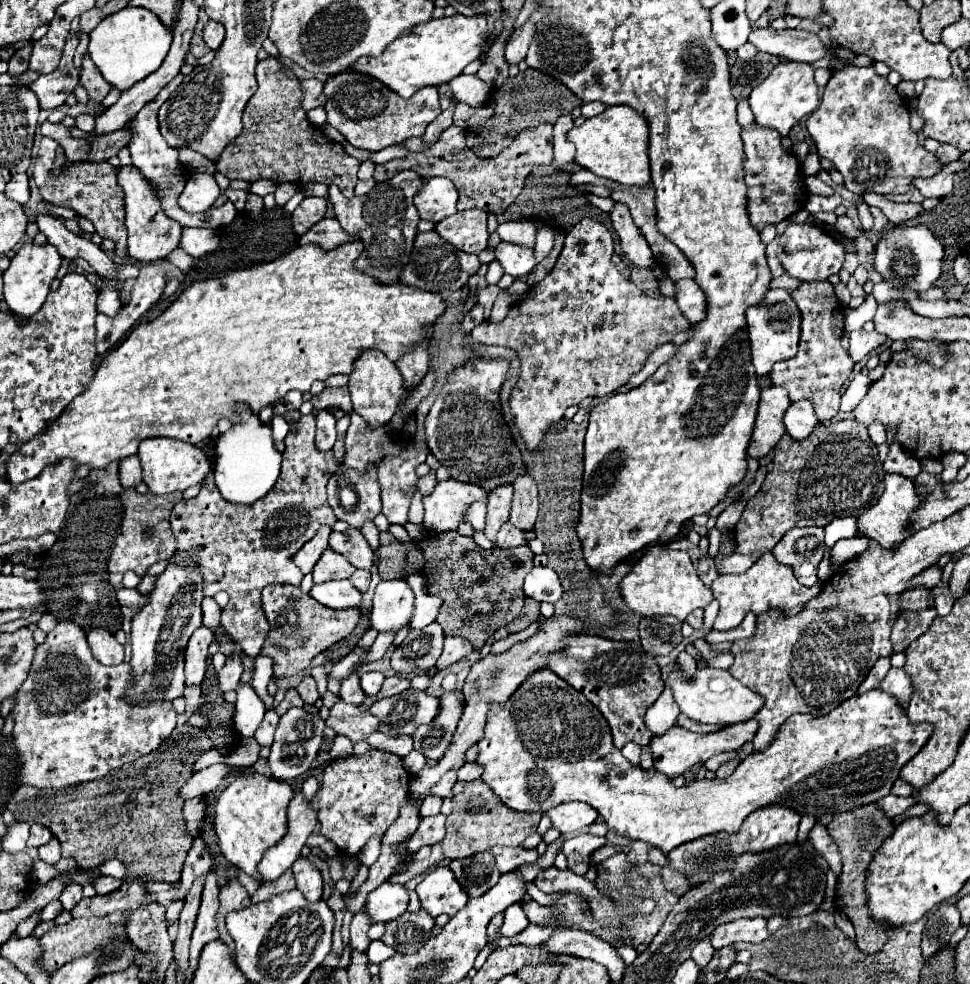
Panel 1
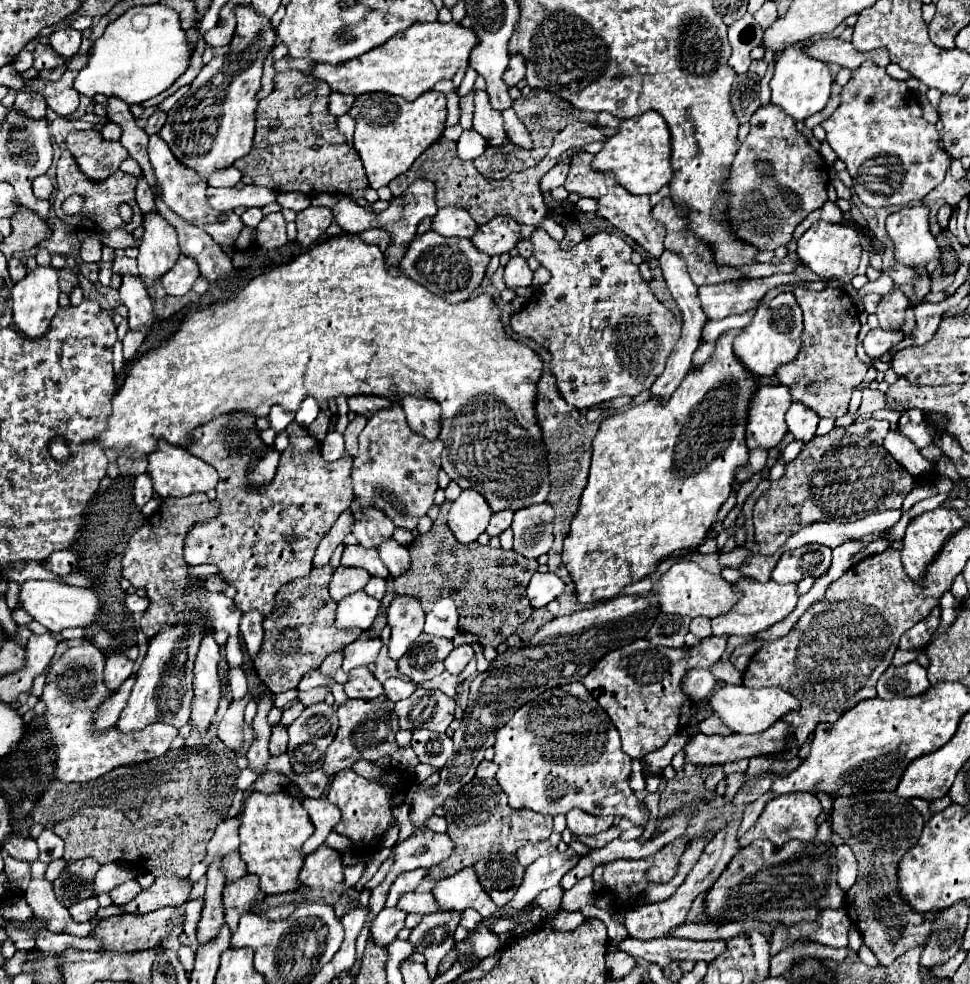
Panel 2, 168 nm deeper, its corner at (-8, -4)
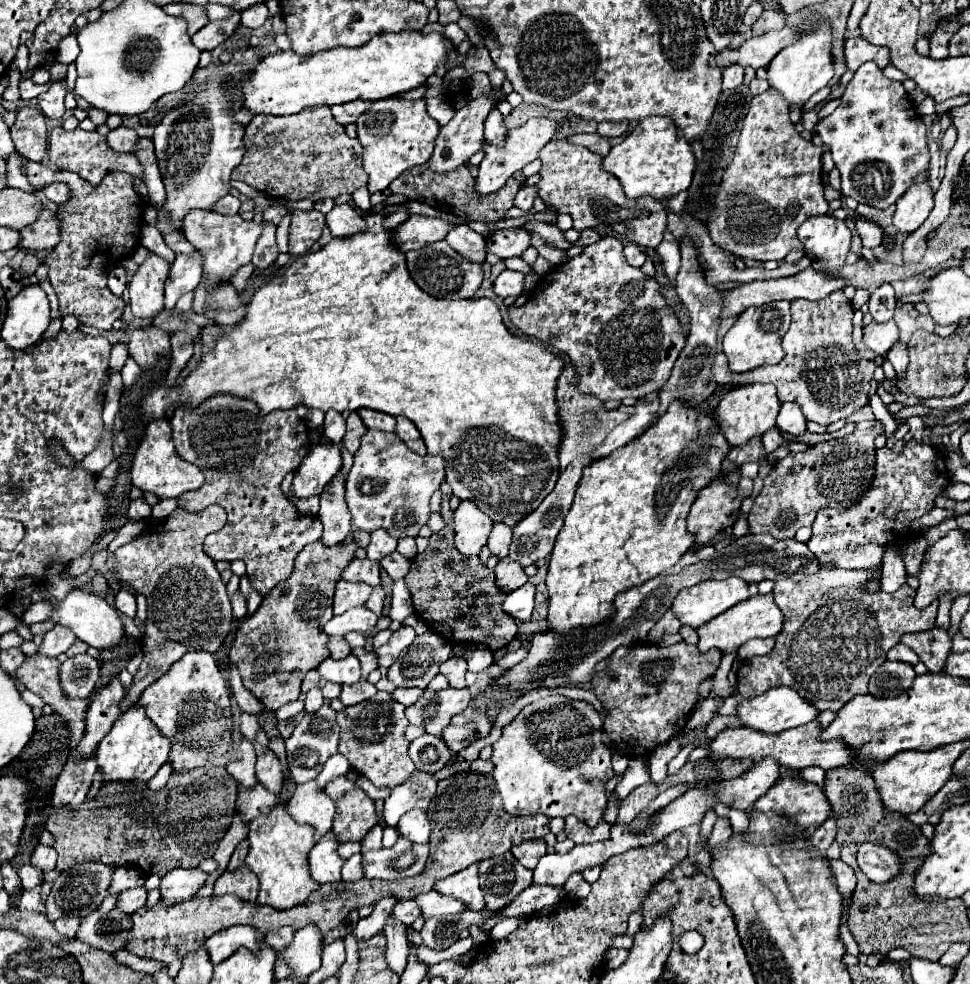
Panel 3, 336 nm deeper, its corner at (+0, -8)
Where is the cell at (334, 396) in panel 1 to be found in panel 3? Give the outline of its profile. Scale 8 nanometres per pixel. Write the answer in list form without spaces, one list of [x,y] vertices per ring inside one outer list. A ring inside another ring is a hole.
[[[368,408],[358,410],[358,414],[368,428],[384,430],[384,432],[394,432],[394,428],[396,428],[396,418],[394,416],[388,416],[388,414],[376,412],[376,410],[368,410]]]

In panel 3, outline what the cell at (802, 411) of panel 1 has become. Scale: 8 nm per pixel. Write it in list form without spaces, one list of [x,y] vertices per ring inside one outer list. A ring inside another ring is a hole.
[[[786,402],[782,404],[780,412],[778,412],[778,420],[776,426],[780,428],[780,432],[790,434],[790,436],[800,436],[806,432],[806,418],[800,410],[800,406],[796,406],[794,402]]]

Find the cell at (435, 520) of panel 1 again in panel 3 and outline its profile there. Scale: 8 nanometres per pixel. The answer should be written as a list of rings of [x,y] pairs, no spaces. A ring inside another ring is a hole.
[[[464,500],[454,512],[454,524],[456,548],[464,556],[478,556],[488,542],[494,522],[474,502]]]

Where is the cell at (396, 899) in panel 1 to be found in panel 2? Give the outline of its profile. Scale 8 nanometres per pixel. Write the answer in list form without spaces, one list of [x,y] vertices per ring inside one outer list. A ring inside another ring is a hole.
[[[408,892],[408,894],[402,894],[398,904],[396,904],[398,910],[404,910],[404,912],[418,912],[418,914],[432,914],[438,910],[438,904],[436,900],[432,898],[432,894],[420,894],[420,892]]]

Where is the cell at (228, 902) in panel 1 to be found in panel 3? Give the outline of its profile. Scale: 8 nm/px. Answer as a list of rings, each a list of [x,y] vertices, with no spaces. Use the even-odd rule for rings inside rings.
[[[240,866],[234,872],[224,872],[214,884],[214,896],[234,894],[238,898],[256,898],[258,896],[258,878],[248,870],[248,866]]]

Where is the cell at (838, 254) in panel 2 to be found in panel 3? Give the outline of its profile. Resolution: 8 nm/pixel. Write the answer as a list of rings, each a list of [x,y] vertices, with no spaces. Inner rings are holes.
[[[832,214],[810,216],[798,228],[798,238],[814,258],[814,266],[830,274],[844,264],[846,254],[850,252],[850,230],[844,220],[838,220]]]

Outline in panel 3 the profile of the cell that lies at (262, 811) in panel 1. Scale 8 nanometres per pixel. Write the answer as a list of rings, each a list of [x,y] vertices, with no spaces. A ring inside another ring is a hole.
[[[278,804],[268,814],[254,818],[248,824],[248,830],[250,852],[246,856],[246,864],[260,880],[260,894],[256,902],[276,910],[288,910],[292,906],[304,904],[308,896],[320,888],[320,884],[308,874],[308,852],[316,844],[312,826],[298,824],[286,812],[286,808]]]

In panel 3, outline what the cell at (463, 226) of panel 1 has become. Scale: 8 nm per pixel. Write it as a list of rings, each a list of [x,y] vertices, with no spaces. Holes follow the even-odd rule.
[[[522,228],[498,230],[486,240],[486,244],[488,244],[488,252],[500,258],[514,258],[514,256],[522,256],[524,250],[530,248],[530,234]]]

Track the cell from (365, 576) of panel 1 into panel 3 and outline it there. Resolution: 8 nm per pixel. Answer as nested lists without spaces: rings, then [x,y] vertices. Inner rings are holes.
[[[376,586],[374,592],[372,592],[372,596],[370,596],[370,600],[366,602],[366,608],[380,616],[380,614],[382,614],[382,608],[384,608],[384,598],[386,598],[384,588],[382,588],[382,586]]]

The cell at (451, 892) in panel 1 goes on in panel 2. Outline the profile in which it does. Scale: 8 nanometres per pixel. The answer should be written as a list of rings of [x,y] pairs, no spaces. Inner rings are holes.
[[[474,868],[460,870],[454,876],[442,878],[434,884],[432,896],[436,898],[440,910],[466,910],[474,908],[484,918],[498,914],[500,908],[490,900],[490,896],[478,884]]]

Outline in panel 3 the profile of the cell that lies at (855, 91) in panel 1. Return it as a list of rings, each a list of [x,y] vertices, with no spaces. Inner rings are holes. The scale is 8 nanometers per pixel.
[[[866,62],[856,70],[846,86],[842,104],[816,124],[816,132],[832,150],[834,164],[842,174],[842,196],[850,196],[874,208],[884,210],[892,206],[912,186],[912,178],[930,164],[926,126],[914,102],[906,94],[902,82],[886,78],[874,62]]]

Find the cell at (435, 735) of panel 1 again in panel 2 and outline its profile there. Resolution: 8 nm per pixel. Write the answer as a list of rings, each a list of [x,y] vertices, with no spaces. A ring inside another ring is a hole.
[[[416,730],[412,734],[412,748],[422,764],[442,768],[452,756],[452,738],[434,730]]]

